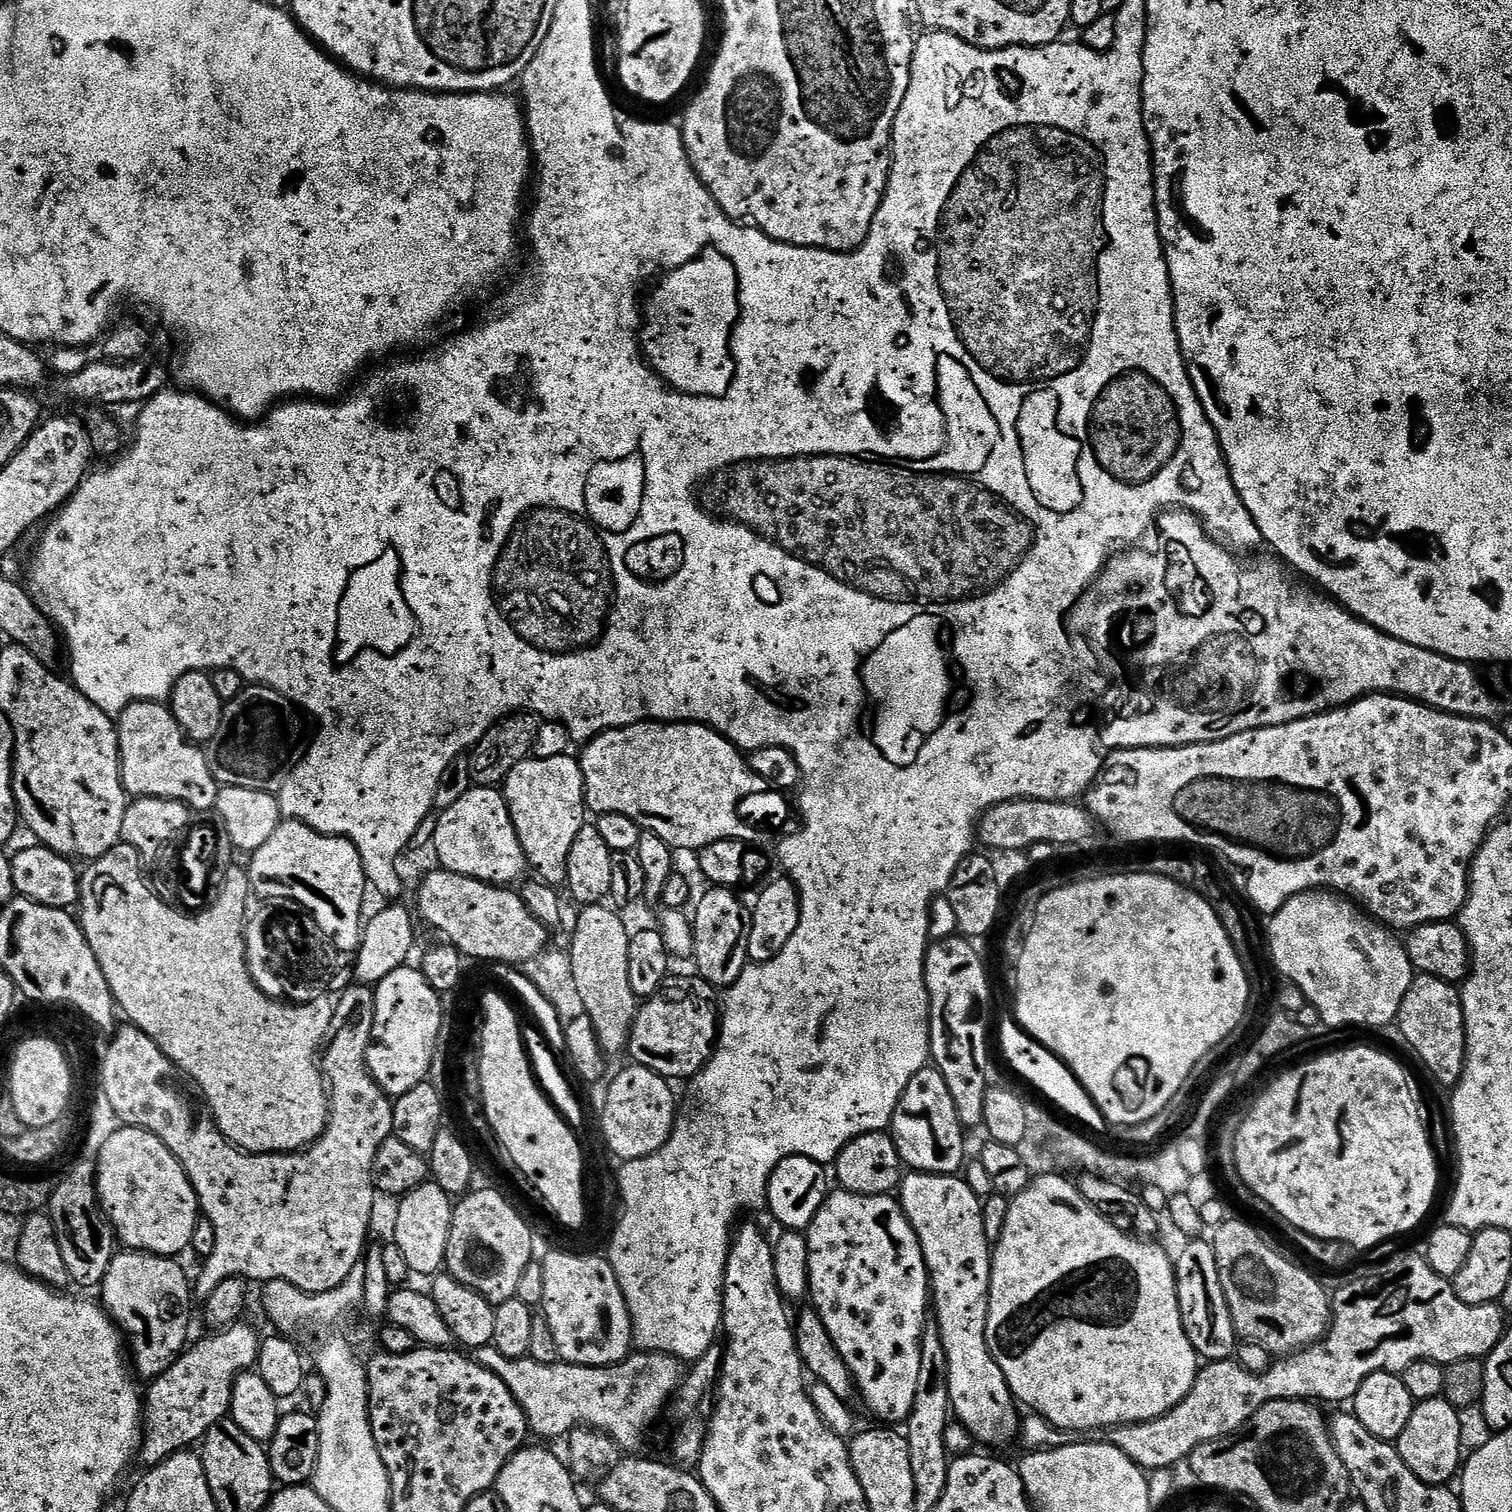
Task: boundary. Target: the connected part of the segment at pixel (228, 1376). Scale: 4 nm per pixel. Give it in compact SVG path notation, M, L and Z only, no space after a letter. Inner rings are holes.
M237 1322L217 1331L212 1334L216 1336L202 1341L201 1344L193 1343L165 1372L147 1385L148 1392L146 1388L146 1395L142 1400L142 1439L138 1449L138 1460L141 1460L144 1466L161 1464L166 1457L199 1445L207 1431L229 1415L232 1407L232 1387L237 1375L249 1371L260 1353L261 1337L256 1336L255 1330L244 1323Z

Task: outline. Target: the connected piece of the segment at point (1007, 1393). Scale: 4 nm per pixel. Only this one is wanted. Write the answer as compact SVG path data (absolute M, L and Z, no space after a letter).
M909 1171L907 1175L901 1179L898 1189L898 1199L900 1209L906 1214L906 1218L910 1222L910 1226L914 1230L914 1234L918 1238L918 1242L922 1246L922 1254L924 1261L928 1267L928 1278L930 1281L930 1300L934 1305L934 1319L940 1327L941 1340L945 1346L946 1358L948 1359L948 1386L949 1386L949 1402L951 1411L958 1419L964 1423L964 1428L976 1440L981 1440L984 1444L1008 1444L1013 1439L1017 1439L1020 1424L1018 1416L1016 1420L1016 1408L1018 1409L1017 1401L1012 1395L1010 1386L1006 1382L1006 1378L1002 1374L1002 1370L998 1366L998 1362L994 1362L994 1358L988 1349L986 1342L986 1318L988 1317L988 1291L990 1290L990 1278L992 1277L992 1253L990 1242L986 1238L986 1230L982 1226L982 1207L981 1197L974 1194L974 1190L970 1190L970 1186L959 1175L939 1176L933 1172L913 1172Z

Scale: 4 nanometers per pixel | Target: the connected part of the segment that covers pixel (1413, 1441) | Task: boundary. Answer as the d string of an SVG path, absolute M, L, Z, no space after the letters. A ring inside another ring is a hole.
M1442 1398L1421 1400L1413 1407L1406 1430L1402 1430L1394 1443L1402 1462L1406 1462L1406 1466L1410 1466L1410 1470L1422 1482L1444 1486L1452 1475L1453 1479L1461 1471L1460 1416L1458 1409Z

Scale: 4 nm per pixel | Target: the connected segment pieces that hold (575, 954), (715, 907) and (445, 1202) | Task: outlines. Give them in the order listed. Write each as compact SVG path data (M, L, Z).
M598 903L585 907L576 920L570 949L572 974L582 998L584 1015L592 1019L600 1049L605 1054L623 1053L638 1011L638 999L627 976L630 929L620 921L618 913L604 907L608 906Z
M712 886L709 892L696 904L696 916L691 917L692 922L692 955L691 959L696 960L696 968L700 971L699 979L705 985L713 984L719 990L726 990L742 974L742 970L747 968L750 961L748 958L748 925L750 923L750 912L744 904L735 896L736 892L731 887Z
M429 1182L415 1188L410 1195L399 1201L400 1209L396 1212L396 1236L394 1242L406 1258L409 1273L432 1278L444 1268L446 1242L450 1238L452 1210L454 1200L438 1187Z

